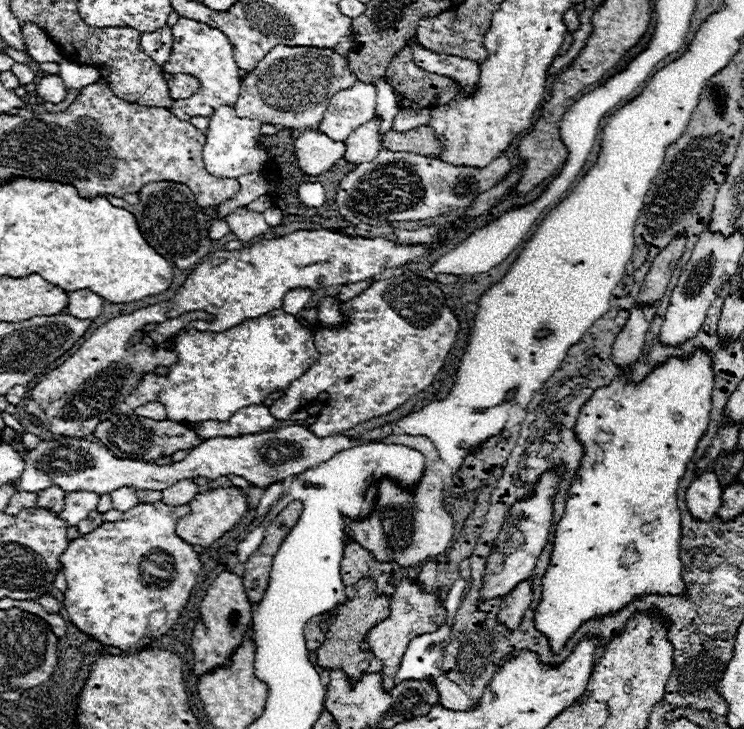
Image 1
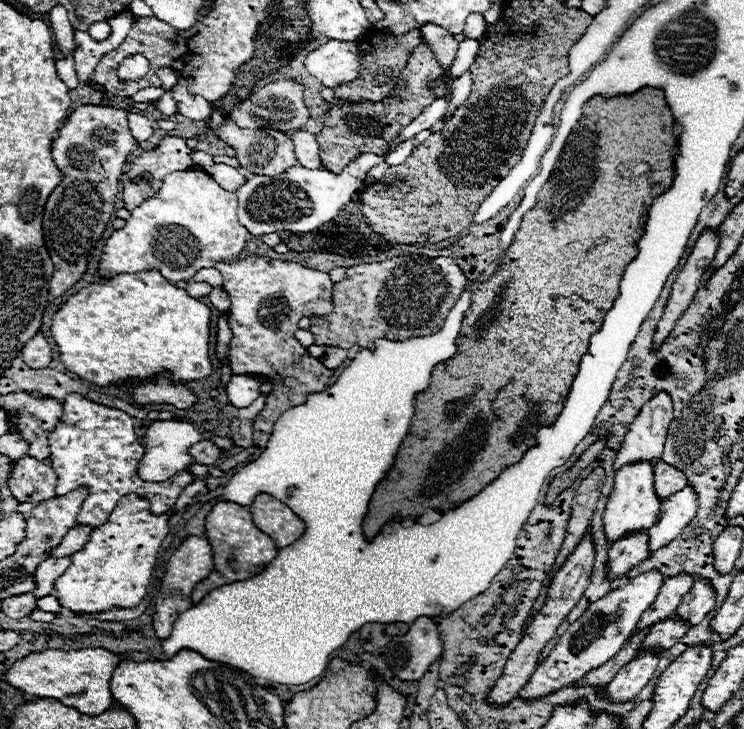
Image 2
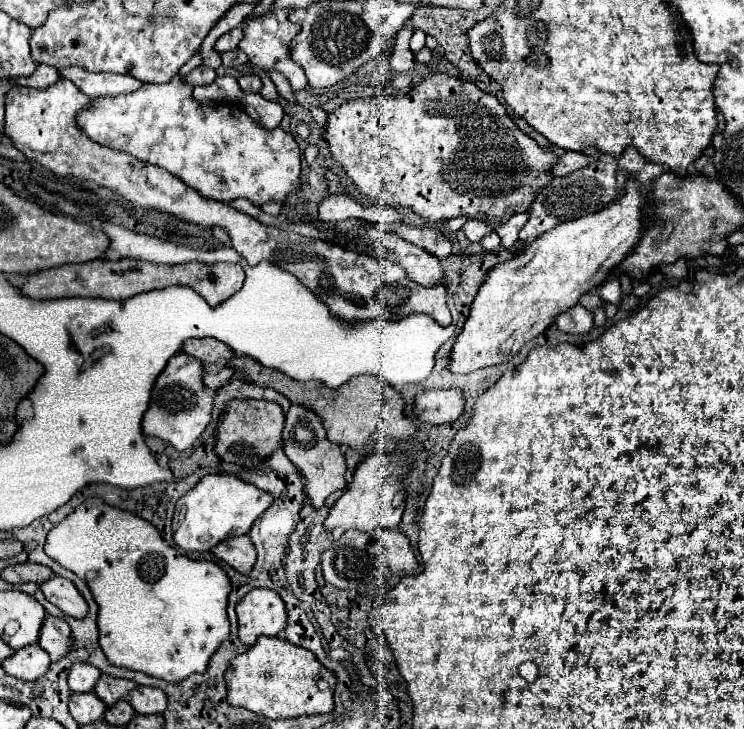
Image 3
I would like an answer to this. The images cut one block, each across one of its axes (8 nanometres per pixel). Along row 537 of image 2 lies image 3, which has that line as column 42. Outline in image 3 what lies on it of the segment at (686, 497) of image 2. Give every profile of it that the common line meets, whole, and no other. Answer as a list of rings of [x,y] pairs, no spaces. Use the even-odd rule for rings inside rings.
[[[26,646],[26,650],[14,652],[2,664],[2,668],[14,678],[34,682],[34,680],[40,680],[48,672],[50,656],[40,646]]]

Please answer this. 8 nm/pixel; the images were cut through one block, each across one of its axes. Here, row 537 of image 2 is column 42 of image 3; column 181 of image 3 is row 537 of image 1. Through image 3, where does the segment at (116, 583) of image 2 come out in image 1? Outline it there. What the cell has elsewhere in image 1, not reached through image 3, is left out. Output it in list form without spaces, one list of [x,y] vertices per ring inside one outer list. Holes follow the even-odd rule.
[[[216,488],[216,490],[206,490],[202,494],[196,494],[190,502],[190,514],[182,518],[176,526],[176,532],[182,540],[190,542],[192,546],[210,546],[214,540],[218,540],[224,532],[234,528],[244,514],[248,512],[248,500],[238,492],[238,488]]]

